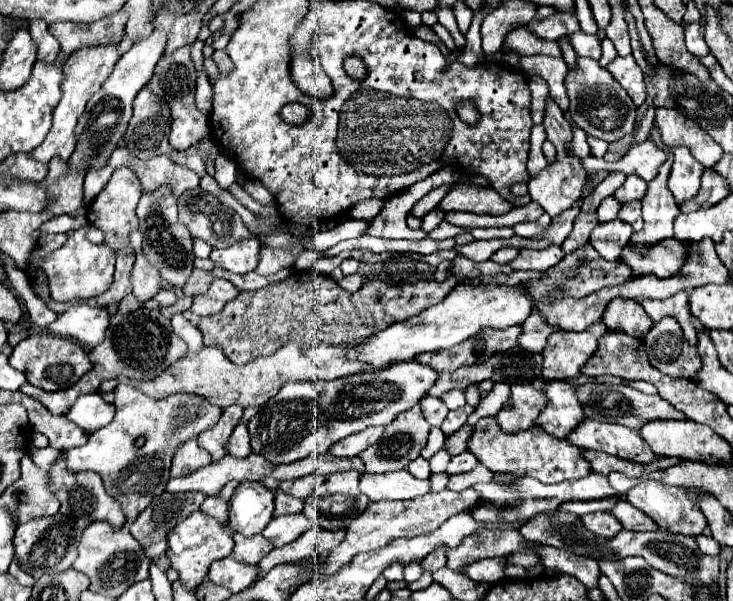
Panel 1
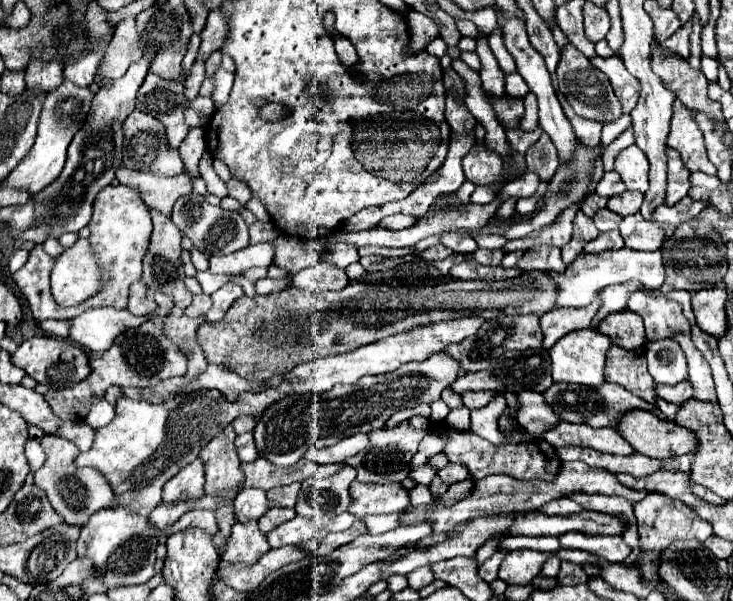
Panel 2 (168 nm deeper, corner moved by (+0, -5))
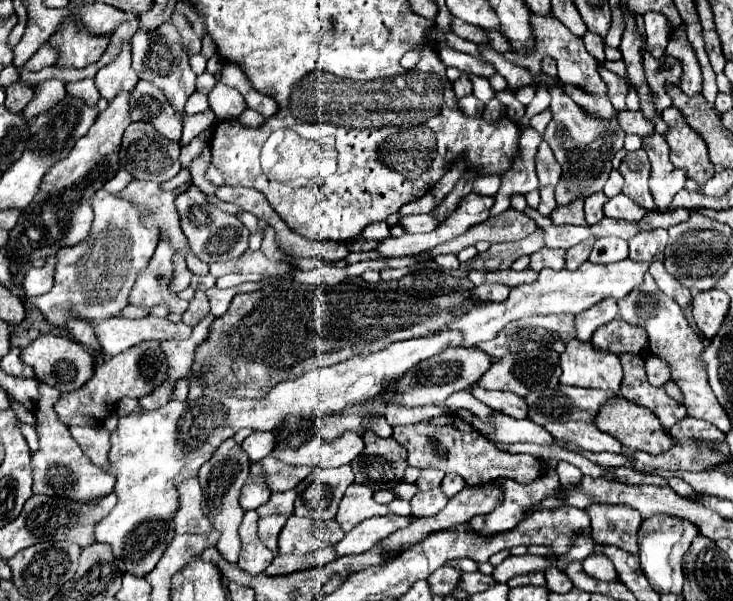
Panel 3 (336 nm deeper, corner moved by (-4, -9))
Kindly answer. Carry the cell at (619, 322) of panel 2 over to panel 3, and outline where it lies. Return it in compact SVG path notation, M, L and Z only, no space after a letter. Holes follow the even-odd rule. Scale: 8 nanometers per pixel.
M617 318L601 326L593 334L591 344L599 350L607 350L613 354L625 354L625 352L641 354L649 348L649 338L645 330L641 330L639 326L629 326L625 320Z

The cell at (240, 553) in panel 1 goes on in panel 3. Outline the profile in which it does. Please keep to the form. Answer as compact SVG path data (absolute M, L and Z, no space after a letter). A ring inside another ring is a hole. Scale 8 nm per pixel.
M245 512L243 522L239 526L239 536L241 536L241 556L237 566L249 574L261 574L271 562L273 562L273 552L261 544L257 538L257 512Z

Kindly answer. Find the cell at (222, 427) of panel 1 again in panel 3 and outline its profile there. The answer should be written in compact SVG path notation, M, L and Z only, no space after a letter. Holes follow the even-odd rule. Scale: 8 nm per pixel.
M227 438L217 448L217 452L199 470L199 482L201 482L201 488L203 488L203 500L205 500L205 506L209 508L209 510L205 510L205 514L211 520L213 528L217 528L221 532L221 538L217 542L217 550L227 562L237 562L239 552L241 552L237 528L241 524L243 510L239 506L239 494L241 494L241 490L243 490L243 486L245 486L245 482L249 478L249 464L251 462L249 462L247 454L241 450L241 446L233 438Z

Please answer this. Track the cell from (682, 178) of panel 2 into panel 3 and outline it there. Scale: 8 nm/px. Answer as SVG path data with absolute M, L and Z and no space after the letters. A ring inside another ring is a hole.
M651 136L645 140L647 154L651 160L651 178L649 186L653 192L653 198L657 202L657 208L661 212L669 210L673 196L685 188L687 174L681 168L675 168L669 158L669 144L663 136Z

